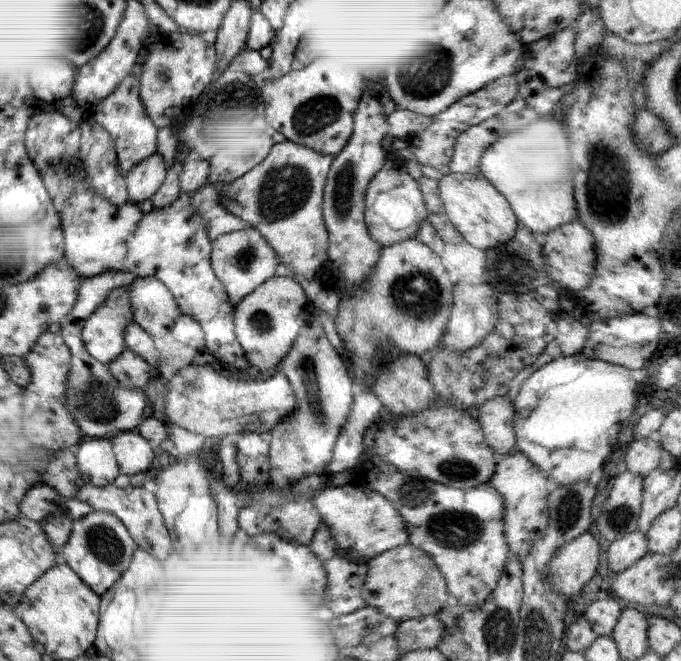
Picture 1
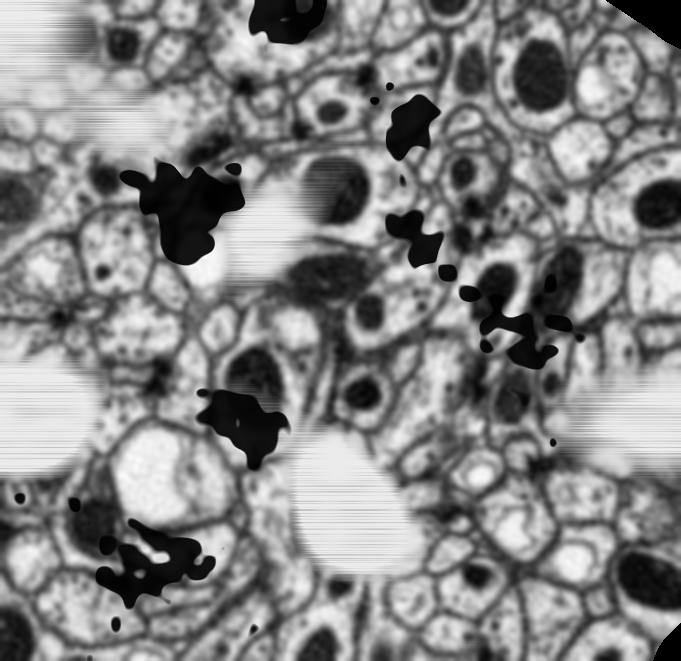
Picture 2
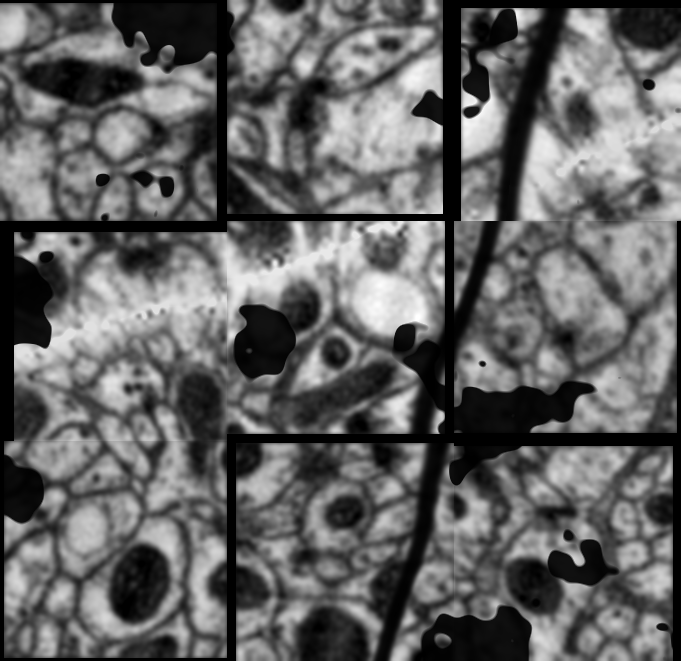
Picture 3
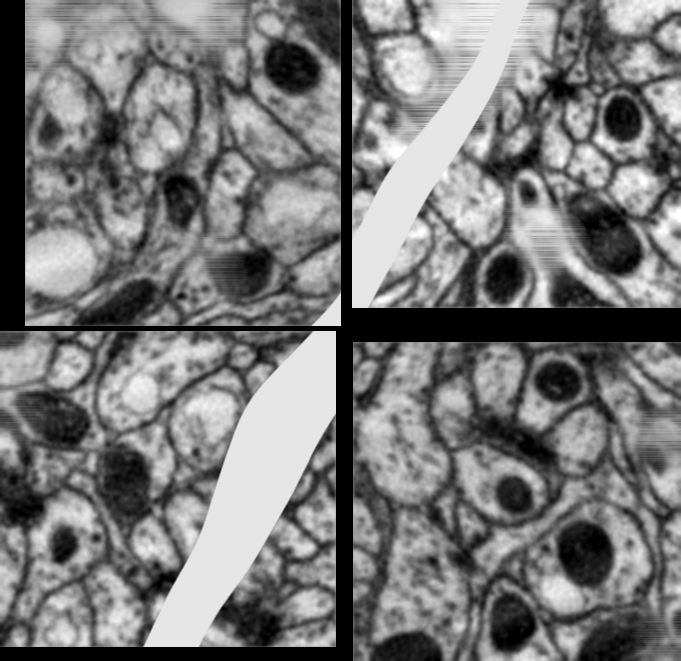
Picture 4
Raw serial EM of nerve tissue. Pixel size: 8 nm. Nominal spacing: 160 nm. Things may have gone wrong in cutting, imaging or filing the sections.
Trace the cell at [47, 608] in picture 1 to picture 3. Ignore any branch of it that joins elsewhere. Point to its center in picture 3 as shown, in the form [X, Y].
[60, 602]

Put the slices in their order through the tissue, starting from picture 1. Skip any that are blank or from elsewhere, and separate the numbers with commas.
1, 3, 2, 4

